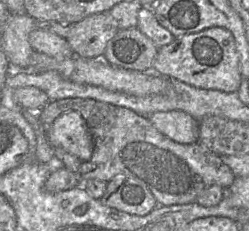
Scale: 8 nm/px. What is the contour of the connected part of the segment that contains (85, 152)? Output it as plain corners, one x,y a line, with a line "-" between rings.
69,111
58,116
46,132
53,147
60,147
78,157
89,161
93,153
93,138
82,116

